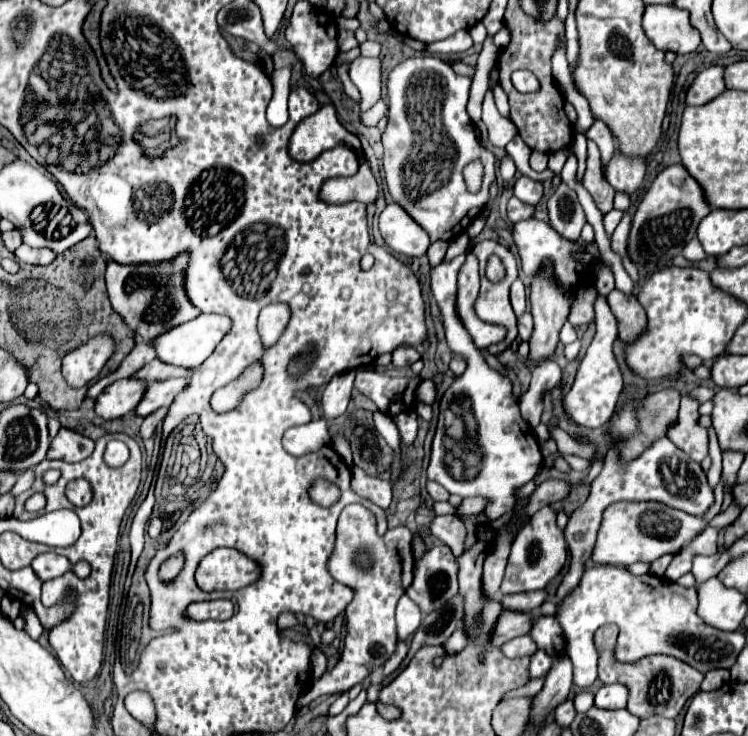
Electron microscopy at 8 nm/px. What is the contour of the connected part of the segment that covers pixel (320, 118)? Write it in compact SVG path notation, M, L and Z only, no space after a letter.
M323 106L317 114L301 122L289 138L289 154L297 162L311 162L329 148L347 146L359 152L359 140L337 120L333 106Z

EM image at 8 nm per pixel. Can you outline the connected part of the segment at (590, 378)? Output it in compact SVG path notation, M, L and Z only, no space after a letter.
M597 294L595 298L595 324L597 324L597 334L585 354L585 358L581 360L581 366L575 374L575 380L569 388L569 392L565 394L565 412L569 412L571 420L585 426L585 428L599 428L603 424L609 422L609 416L613 416L615 412L615 404L619 400L619 394L621 394L621 388L623 388L623 378L621 378L621 370L619 370L619 364L611 352L613 348L613 342L617 340L619 336L619 330L617 330L617 318L615 314L611 312L609 304L607 304L607 298Z

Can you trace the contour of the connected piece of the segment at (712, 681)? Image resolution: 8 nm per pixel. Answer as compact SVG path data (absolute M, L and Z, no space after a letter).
M711 670L705 674L705 680L701 684L701 690L709 692L709 690L717 690L721 688L721 684L725 684L729 680L729 670Z

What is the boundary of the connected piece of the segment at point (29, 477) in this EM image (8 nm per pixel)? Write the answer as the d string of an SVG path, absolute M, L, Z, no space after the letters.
M32 467L19 475L17 482L15 486L12 488L10 493L13 494L13 496L15 497L18 496L19 494L31 488L34 479L35 479L34 467Z

